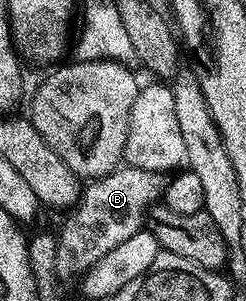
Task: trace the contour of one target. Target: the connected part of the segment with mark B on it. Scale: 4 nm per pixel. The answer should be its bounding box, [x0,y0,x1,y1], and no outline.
[56,165,164,280]

